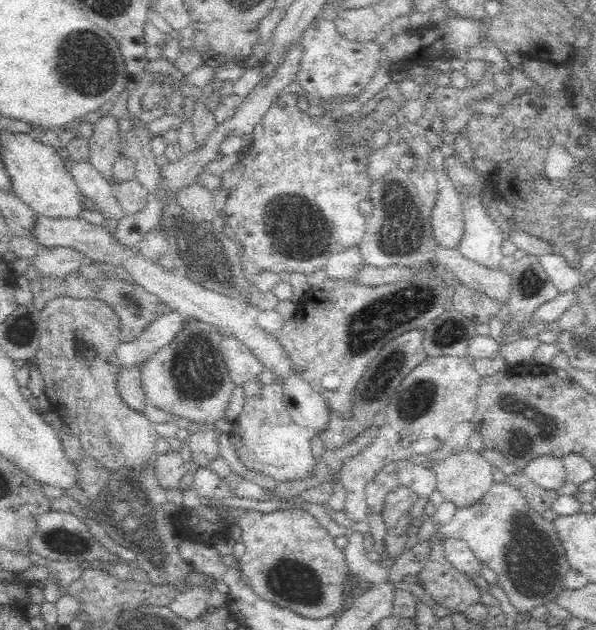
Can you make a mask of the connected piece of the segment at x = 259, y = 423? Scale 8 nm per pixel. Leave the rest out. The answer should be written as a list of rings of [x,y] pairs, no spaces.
[[[279,383],[262,386],[257,395],[246,398],[243,411],[232,423],[228,433],[235,446],[235,457],[249,471],[269,476],[277,483],[307,479],[317,467],[312,455],[314,435],[307,428],[293,422],[283,402],[283,391]]]

